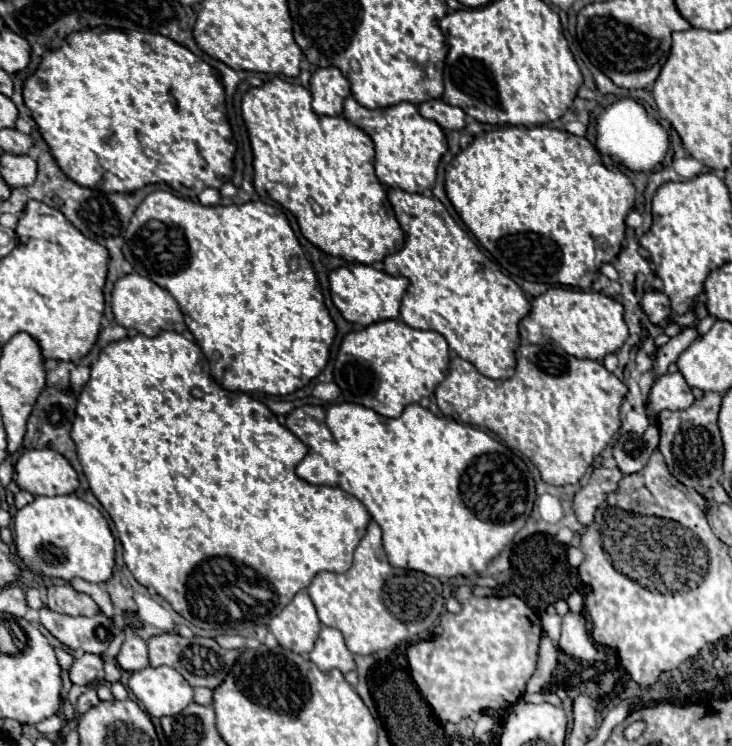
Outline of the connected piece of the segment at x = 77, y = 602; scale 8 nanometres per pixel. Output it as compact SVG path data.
M51 584L47 588L47 608L53 612L69 614L69 616L93 616L99 612L99 606L91 596L83 592L75 592L71 584Z

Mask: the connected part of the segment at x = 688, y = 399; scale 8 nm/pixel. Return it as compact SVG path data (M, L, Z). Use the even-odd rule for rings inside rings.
M665 374L655 380L649 392L649 410L659 414L661 410L685 410L693 404L693 394L685 378L675 374Z

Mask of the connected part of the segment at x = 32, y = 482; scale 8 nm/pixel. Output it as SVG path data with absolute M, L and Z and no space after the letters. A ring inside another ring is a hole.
M51 448L23 452L15 462L15 482L33 496L73 494L79 486L77 472Z

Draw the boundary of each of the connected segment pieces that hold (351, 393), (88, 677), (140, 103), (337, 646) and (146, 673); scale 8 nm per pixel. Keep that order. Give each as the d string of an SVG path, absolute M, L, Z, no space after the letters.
M381 320L369 324L367 328L353 330L345 334L337 358L335 358L335 384L341 388L341 394L347 402L361 404L375 410L381 416L397 418L407 404L419 402L425 396L433 396L433 390L449 372L449 346L439 332L433 330L415 330L399 320Z
M81 654L69 668L69 678L73 684L99 686L103 678L103 658L97 654Z
M95 26L87 28L83 32L73 32L65 38L65 42L57 50L47 50L37 66L37 70L27 76L23 84L23 102L31 110L31 116L37 124L37 130L41 132L43 140L47 142L57 166L69 176L69 180L85 186L95 188L101 192L133 192L143 188L145 184L169 184L173 190L177 190L177 184L183 184L191 188L195 194L201 194L203 188L221 188L231 176L233 176L233 154L235 144L231 142L231 126L225 116L225 92L219 76L213 72L213 68L189 52L185 46L153 32L121 32L113 30L109 26Z
M323 626L313 650L309 652L309 658L321 672L329 672L329 668L337 668L343 674L349 670L355 670L355 660L353 654L347 650L345 640L337 628Z
M147 666L129 678L129 690L145 706L149 716L175 716L193 702L189 682L169 666Z

